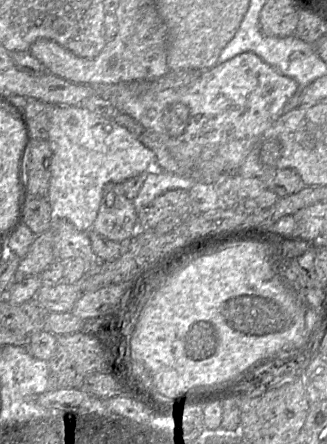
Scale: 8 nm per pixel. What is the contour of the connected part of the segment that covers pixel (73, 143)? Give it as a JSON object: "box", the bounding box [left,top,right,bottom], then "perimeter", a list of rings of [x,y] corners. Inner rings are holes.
{"box":[47,105,155,232],"perimeter":[[[55,105],[49,138],[52,160],[47,200],[55,220],[65,220],[88,232],[97,217],[103,188],[107,183],[123,183],[146,172],[155,153],[139,137],[114,120],[99,116],[81,106]]]}

